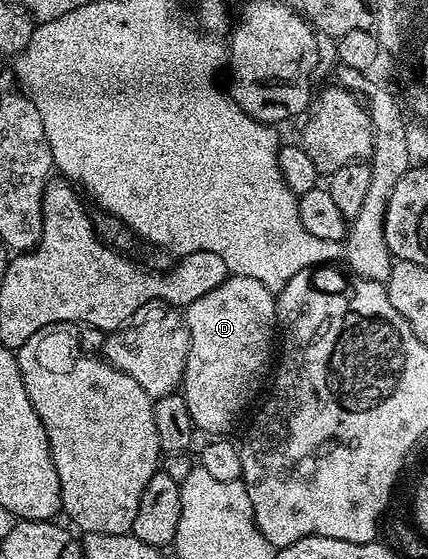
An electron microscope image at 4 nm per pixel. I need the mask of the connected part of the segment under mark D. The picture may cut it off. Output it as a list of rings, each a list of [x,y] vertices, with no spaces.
[[[239,274],[227,276],[224,284],[220,284],[220,288],[212,288],[212,292],[200,296],[200,300],[192,300],[190,306],[185,307],[184,317],[186,327],[188,328],[188,360],[184,364],[184,376],[182,377],[182,385],[180,392],[184,396],[184,400],[188,404],[188,412],[192,412],[192,420],[194,421],[195,431],[202,430],[206,436],[222,436],[227,433],[226,429],[233,424],[238,418],[238,413],[249,404],[254,398],[254,393],[262,386],[262,377],[266,374],[266,365],[271,365],[272,354],[270,358],[270,345],[276,342],[276,327],[278,325],[278,304],[276,301],[275,291],[264,288],[264,284],[260,284],[260,280],[252,280],[248,276],[240,276]]]

